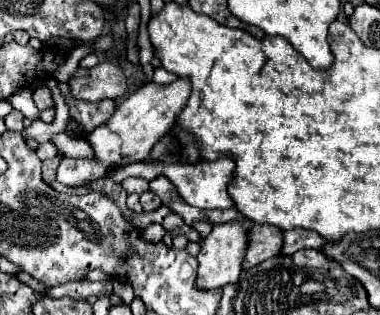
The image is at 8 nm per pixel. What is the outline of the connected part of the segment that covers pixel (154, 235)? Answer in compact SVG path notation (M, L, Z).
M151 224L143 231L143 239L147 241L161 241L166 231L161 225Z

